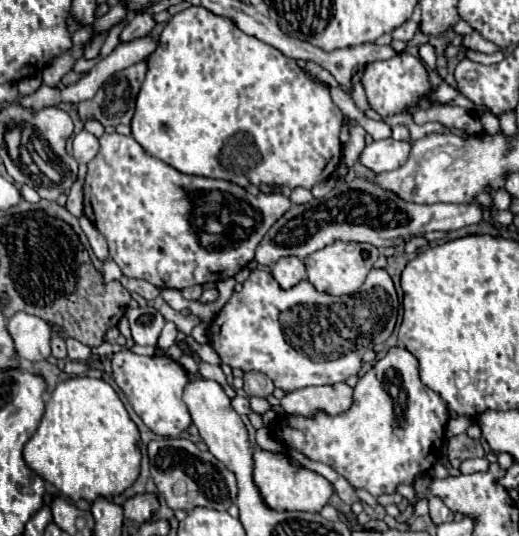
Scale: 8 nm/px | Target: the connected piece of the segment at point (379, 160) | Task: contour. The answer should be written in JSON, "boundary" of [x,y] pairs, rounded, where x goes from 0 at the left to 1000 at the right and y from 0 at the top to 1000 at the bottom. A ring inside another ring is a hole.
{"boundary":[[[736,259],[736,263],[717,263],[701,274],[694,285],[694,304],[721,323],[736,319],[759,319],[778,308],[790,285],[790,267],[759,263],[759,259]]]}

